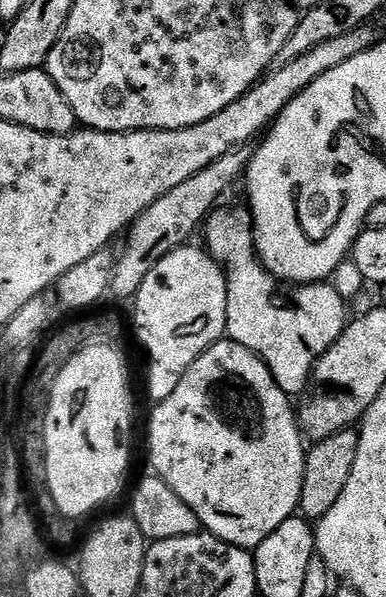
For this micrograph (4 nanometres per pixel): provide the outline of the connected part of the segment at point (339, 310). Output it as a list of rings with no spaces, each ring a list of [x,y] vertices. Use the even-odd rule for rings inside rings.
[[[215,207],[205,221],[204,248],[213,256],[217,264],[222,265],[226,273],[226,330],[229,339],[240,346],[248,346],[248,350],[255,352],[266,363],[268,370],[272,370],[272,378],[276,378],[276,386],[280,386],[280,390],[284,390],[286,396],[301,397],[307,391],[312,379],[314,363],[333,346],[336,338],[340,338],[340,334],[347,326],[348,301],[340,298],[340,294],[336,294],[333,283],[283,283],[277,276],[273,276],[259,260],[258,251],[254,248],[254,219],[250,216],[249,207],[222,207]]]

